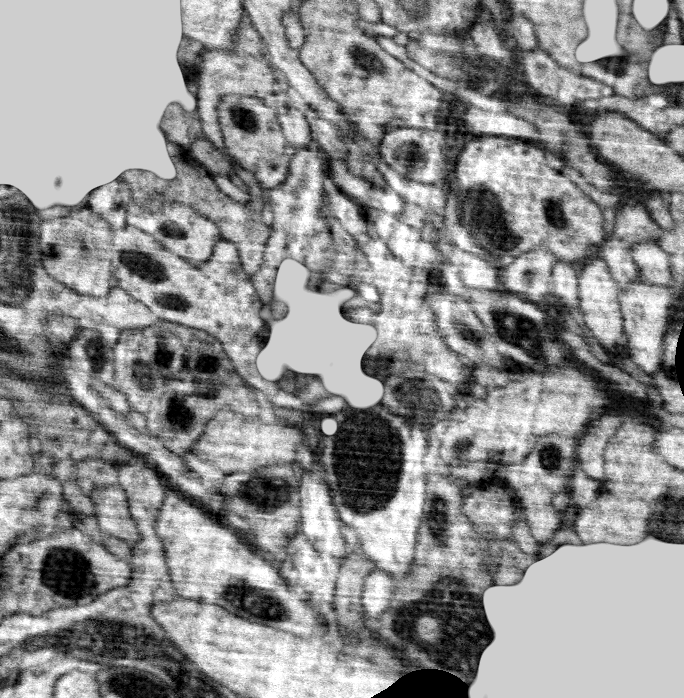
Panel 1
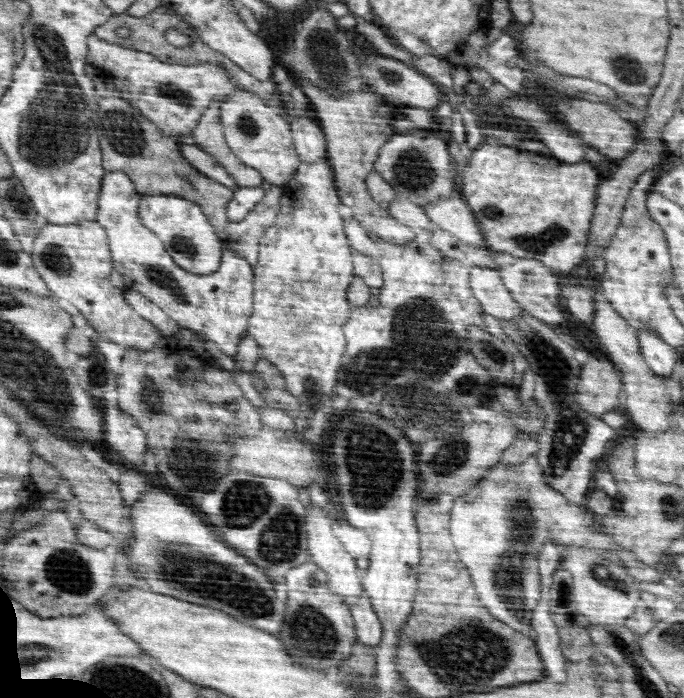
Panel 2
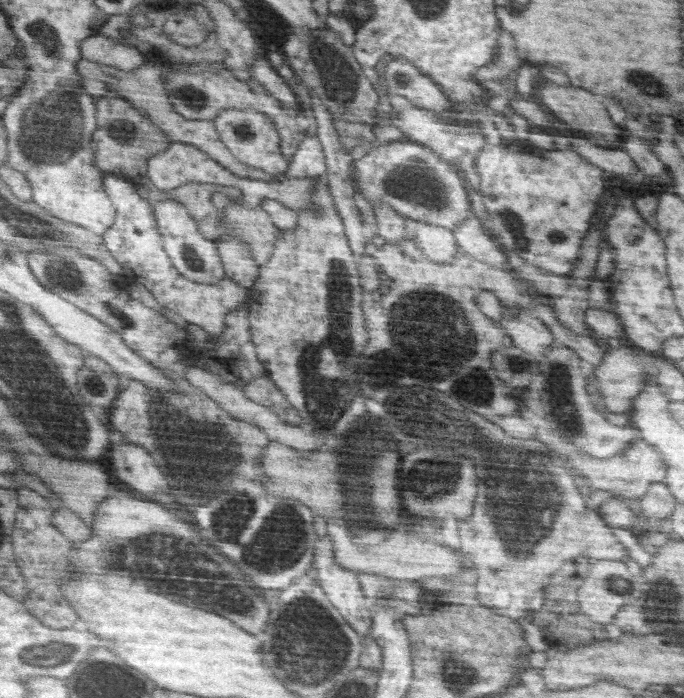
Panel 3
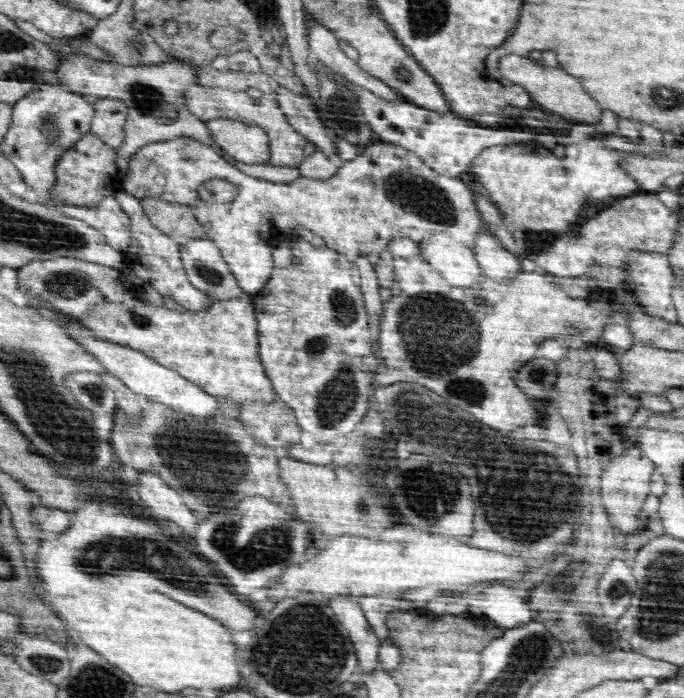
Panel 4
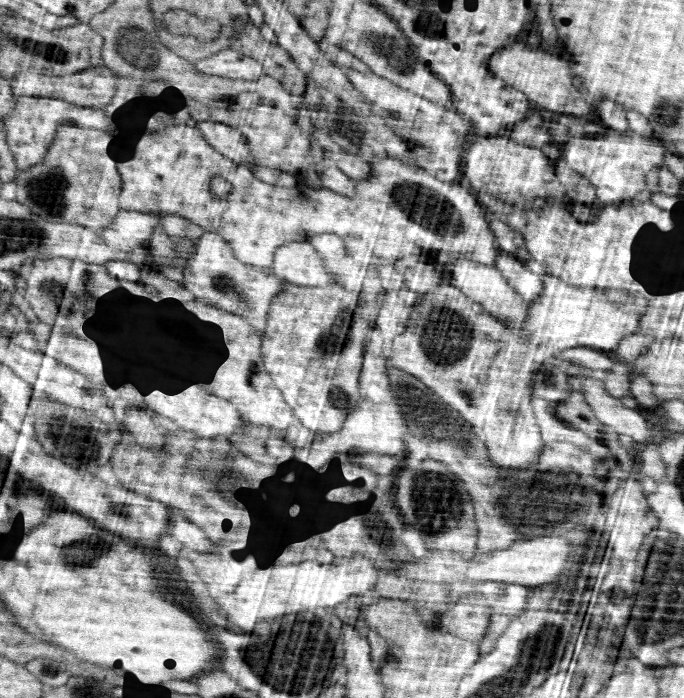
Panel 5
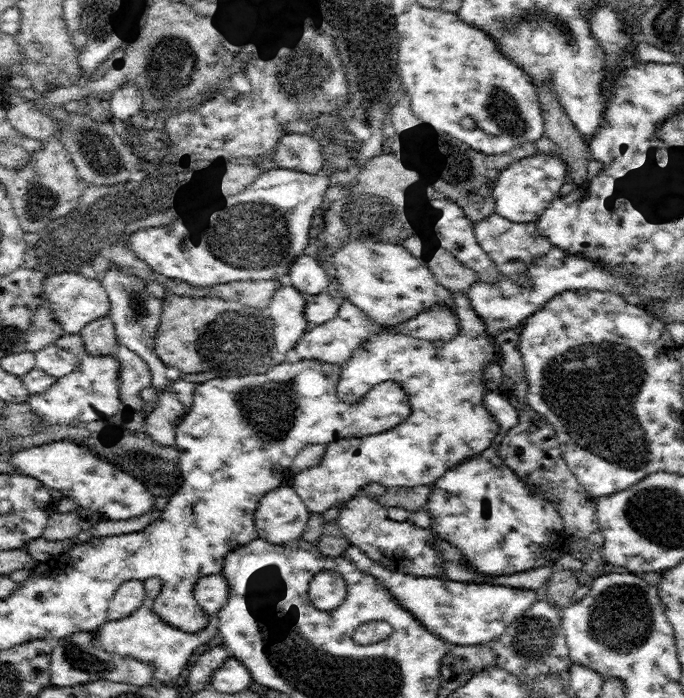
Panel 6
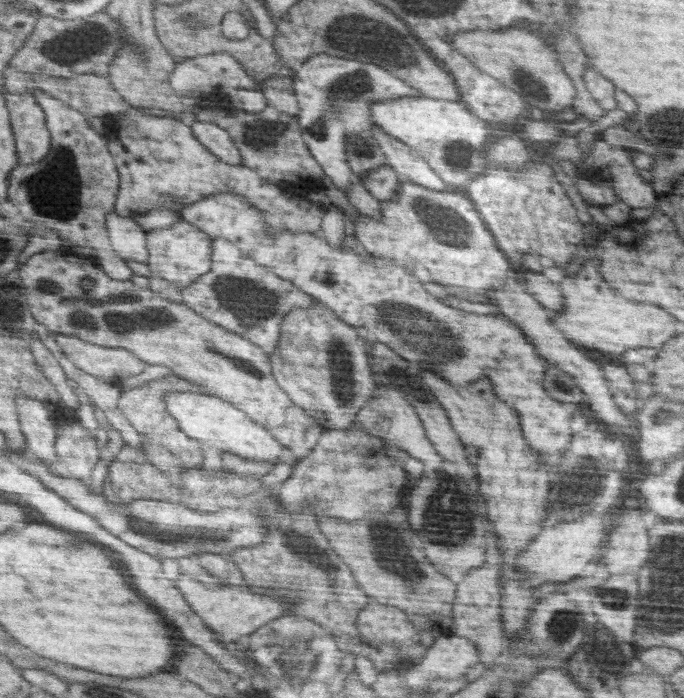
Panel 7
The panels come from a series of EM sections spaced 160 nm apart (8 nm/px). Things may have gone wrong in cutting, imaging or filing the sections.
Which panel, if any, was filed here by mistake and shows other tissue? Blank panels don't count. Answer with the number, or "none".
6

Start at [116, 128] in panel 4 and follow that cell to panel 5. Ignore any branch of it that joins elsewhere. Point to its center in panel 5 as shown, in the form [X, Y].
[132, 48]

